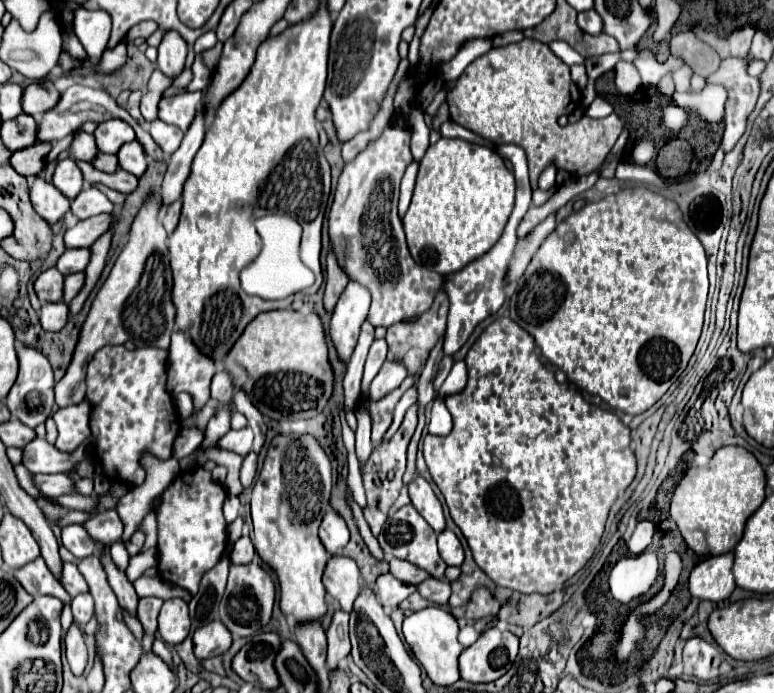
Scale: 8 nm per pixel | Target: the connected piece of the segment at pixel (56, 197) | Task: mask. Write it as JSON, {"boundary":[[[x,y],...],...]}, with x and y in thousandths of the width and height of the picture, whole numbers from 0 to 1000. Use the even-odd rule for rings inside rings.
{"boundary":[[[47,257],[44,268],[39,271],[39,289],[49,312],[54,312],[62,323],[75,320],[90,300],[90,289],[54,257]]]}

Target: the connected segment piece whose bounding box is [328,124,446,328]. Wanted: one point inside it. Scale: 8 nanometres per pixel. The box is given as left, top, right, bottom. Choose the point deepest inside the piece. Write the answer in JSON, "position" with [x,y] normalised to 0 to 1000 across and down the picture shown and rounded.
{"position":[473,341]}

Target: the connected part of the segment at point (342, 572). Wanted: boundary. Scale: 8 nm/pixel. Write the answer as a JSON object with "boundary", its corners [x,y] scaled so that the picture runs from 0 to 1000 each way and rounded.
{"boundary":[[[429,802],[419,823],[419,846],[424,857],[437,866],[444,883],[455,883],[457,866],[463,863],[470,840],[465,820],[450,802]]]}

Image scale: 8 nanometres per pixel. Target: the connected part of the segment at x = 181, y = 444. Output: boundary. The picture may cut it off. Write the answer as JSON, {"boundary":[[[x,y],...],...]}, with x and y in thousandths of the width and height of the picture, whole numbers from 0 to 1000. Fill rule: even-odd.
{"boundary":[[[251,615],[251,618],[243,618],[243,620],[235,620],[225,638],[225,661],[240,661],[245,658],[264,635],[264,620]]]}

